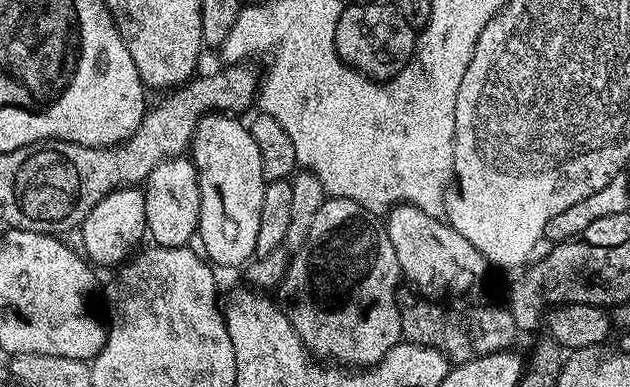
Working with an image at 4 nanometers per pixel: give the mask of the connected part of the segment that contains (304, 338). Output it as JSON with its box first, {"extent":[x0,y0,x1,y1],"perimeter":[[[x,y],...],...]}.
{"extent":[280,197,403,368],"perimeter":[[[327,197],[312,219],[306,242],[293,251],[286,267],[280,293],[290,301],[288,313],[292,328],[313,357],[345,364],[350,368],[369,368],[383,358],[397,342],[403,341],[397,294],[403,281],[402,269],[388,232],[373,213],[347,198]]]}

